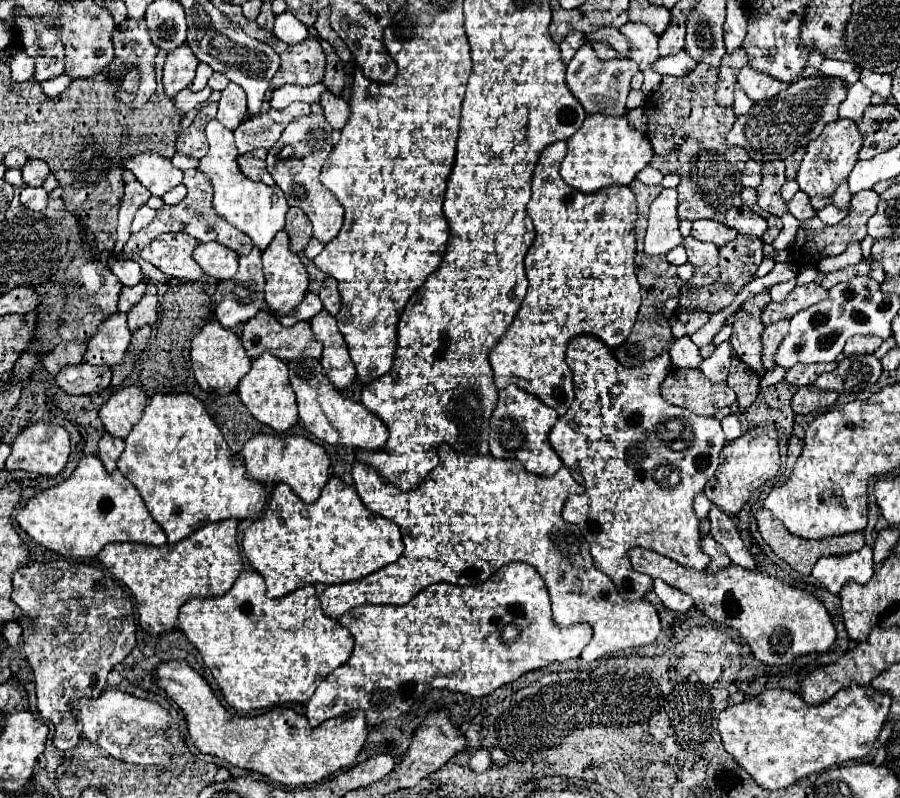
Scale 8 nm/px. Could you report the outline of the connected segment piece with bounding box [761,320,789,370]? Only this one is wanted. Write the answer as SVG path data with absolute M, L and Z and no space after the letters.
M789 320L777 322L777 326L767 326L763 330L763 334L761 334L761 340L763 340L763 366L767 370L777 368L777 364L775 364L775 352L781 346L783 338L787 336L787 332L789 332Z

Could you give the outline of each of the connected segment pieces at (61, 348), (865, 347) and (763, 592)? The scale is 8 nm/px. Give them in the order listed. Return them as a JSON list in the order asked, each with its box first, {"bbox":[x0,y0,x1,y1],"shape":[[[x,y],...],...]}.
[{"bbox":[43,342,87,376],"shape":[[[61,342],[51,352],[43,354],[43,366],[45,366],[45,370],[49,374],[55,376],[63,366],[81,364],[85,350],[87,350],[85,344],[79,344],[79,342]]]},{"bbox":[843,336,881,358],"shape":[[[857,336],[857,338],[851,338],[845,348],[843,348],[843,354],[845,358],[851,358],[851,356],[861,356],[861,354],[873,354],[879,346],[881,346],[881,338],[865,338],[865,336]]]},{"bbox":[631,548,835,664],"shape":[[[633,548],[631,554],[633,570],[649,574],[651,578],[661,578],[669,586],[689,594],[695,606],[713,622],[737,630],[737,634],[749,644],[751,652],[763,664],[789,664],[791,660],[807,654],[825,654],[835,644],[835,628],[831,616],[823,604],[777,578],[771,578],[759,570],[741,570],[739,566],[727,566],[717,574],[691,572],[681,564],[669,560],[667,556],[655,554],[645,548]]]}]

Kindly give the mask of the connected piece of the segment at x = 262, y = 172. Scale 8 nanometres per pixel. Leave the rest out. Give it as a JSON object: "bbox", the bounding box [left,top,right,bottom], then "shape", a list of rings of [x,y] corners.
{"bbox":[237,150,273,186],"shape":[[[253,150],[249,154],[241,154],[237,158],[243,174],[251,180],[259,180],[259,182],[265,182],[267,186],[273,186],[273,178],[269,176],[267,168],[265,168],[265,156],[267,156],[267,150]]]}

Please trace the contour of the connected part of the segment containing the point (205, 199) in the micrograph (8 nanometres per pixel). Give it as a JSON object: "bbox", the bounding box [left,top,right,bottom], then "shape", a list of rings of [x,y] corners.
{"bbox":[123,170,253,258],"shape":[[[187,170],[187,172],[185,172],[185,178],[183,178],[183,184],[187,186],[187,196],[185,196],[179,204],[175,204],[175,206],[165,206],[163,210],[159,210],[159,212],[157,212],[157,218],[155,218],[147,228],[143,228],[143,230],[139,230],[139,232],[135,232],[135,234],[131,234],[131,238],[127,240],[127,244],[125,244],[125,248],[123,248],[123,254],[125,254],[127,258],[131,258],[133,254],[139,254],[153,238],[157,238],[157,236],[163,234],[163,232],[187,232],[189,236],[197,238],[199,242],[211,242],[211,240],[215,240],[215,242],[219,242],[219,244],[223,244],[223,246],[235,250],[237,254],[249,254],[251,248],[253,248],[251,238],[249,238],[247,234],[243,234],[241,230],[237,230],[235,226],[229,226],[225,220],[221,220],[221,218],[215,214],[215,210],[213,210],[213,206],[211,206],[213,190],[211,190],[211,186],[209,186],[209,180],[207,180],[199,170]]]}

